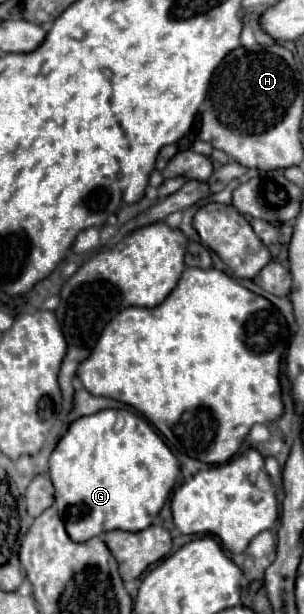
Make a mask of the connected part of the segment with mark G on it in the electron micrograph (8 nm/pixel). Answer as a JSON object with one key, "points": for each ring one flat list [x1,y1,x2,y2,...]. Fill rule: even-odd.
{"points":[[102,409,70,423,50,455,50,479,56,489,56,509,72,541,88,541,104,531,142,531,160,513,172,493,180,463,150,423,128,409]]}

